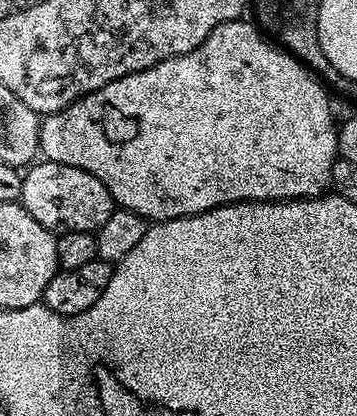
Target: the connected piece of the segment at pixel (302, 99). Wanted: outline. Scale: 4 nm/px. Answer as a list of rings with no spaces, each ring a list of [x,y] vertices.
[[[244,18],[232,19],[219,25],[191,53],[172,55],[142,71],[119,77],[103,89],[95,89],[82,95],[69,107],[56,111],[41,119],[40,154],[48,162],[75,165],[103,181],[111,193],[118,208],[139,213],[146,221],[174,219],[184,215],[198,215],[221,207],[225,203],[243,203],[246,201],[280,201],[283,199],[311,199],[326,194],[333,177],[333,165],[338,158],[337,128],[328,109],[330,92],[325,92],[322,80],[310,71],[296,55],[274,45],[252,22],[245,23]]]

